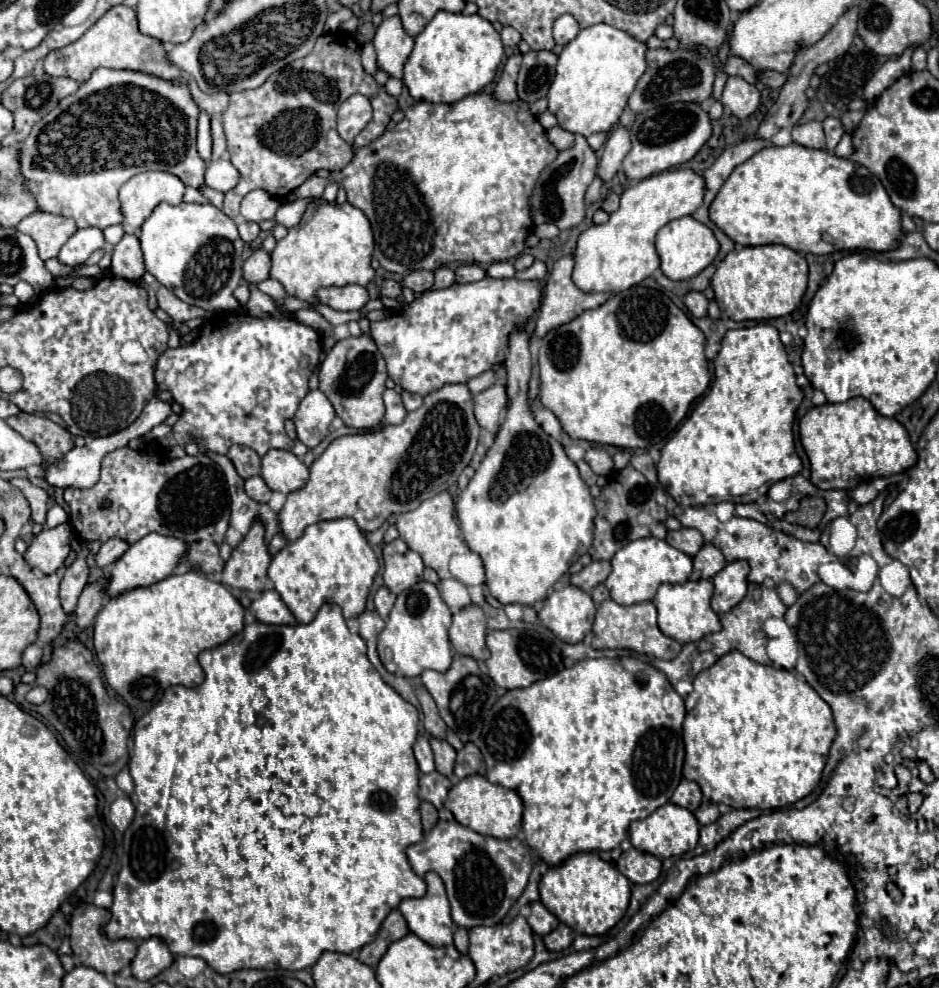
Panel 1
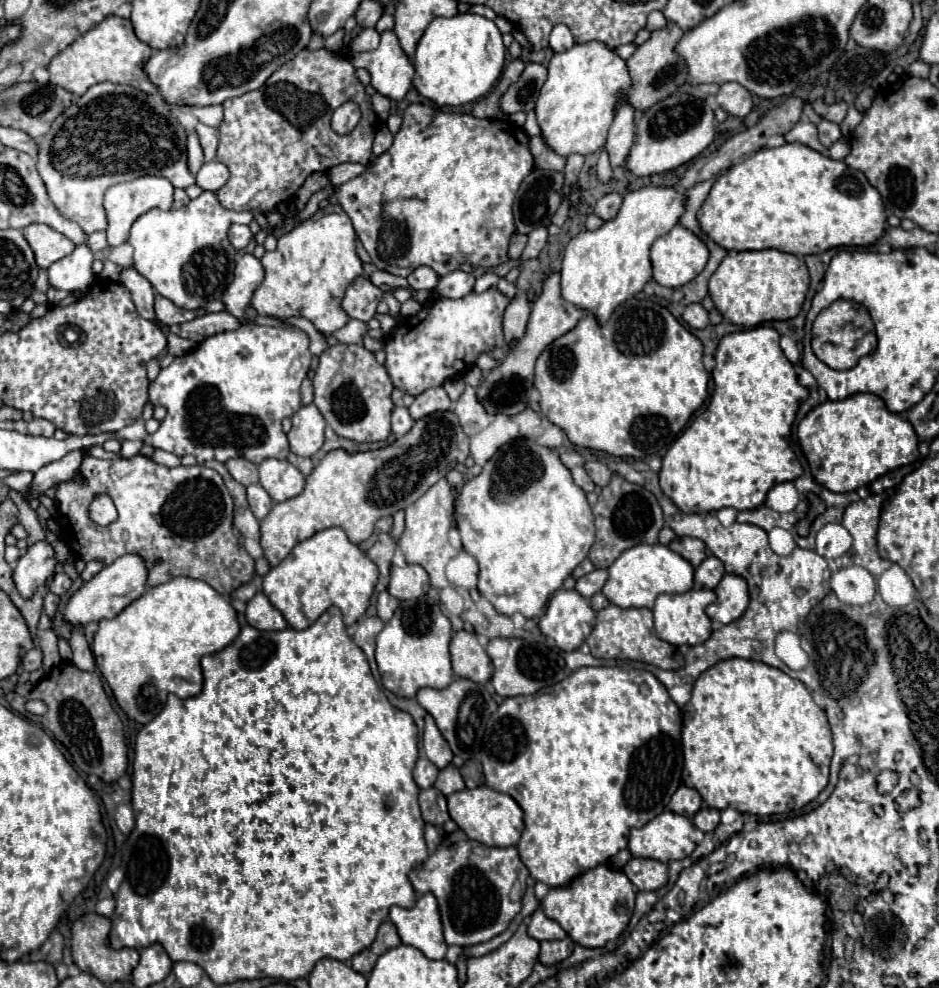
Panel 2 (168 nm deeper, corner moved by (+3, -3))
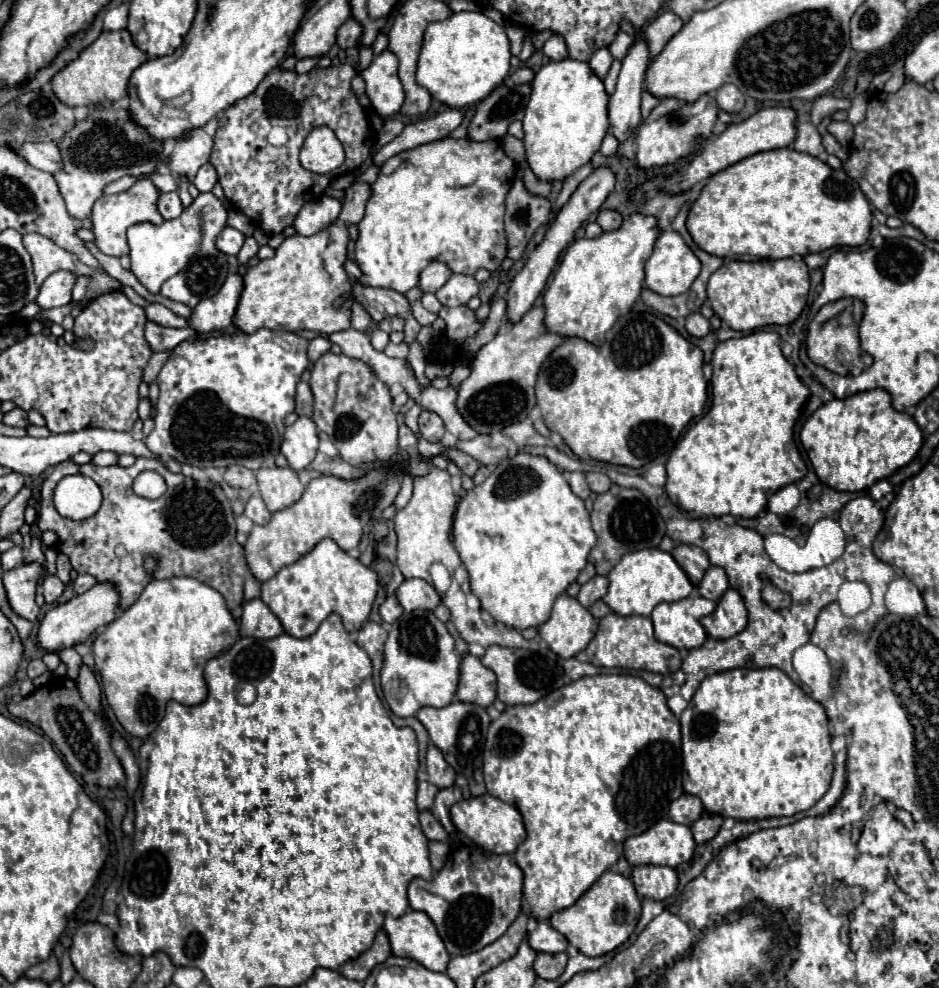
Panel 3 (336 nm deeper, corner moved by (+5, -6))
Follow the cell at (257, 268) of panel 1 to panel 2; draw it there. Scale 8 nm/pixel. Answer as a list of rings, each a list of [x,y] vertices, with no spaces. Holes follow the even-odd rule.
[[[245,253],[237,261],[235,277],[221,297],[225,311],[233,313],[233,317],[241,319],[245,315],[245,309],[247,309],[255,289],[263,281],[263,275],[265,275],[265,271],[263,271],[261,261],[257,257],[253,257],[251,253]]]

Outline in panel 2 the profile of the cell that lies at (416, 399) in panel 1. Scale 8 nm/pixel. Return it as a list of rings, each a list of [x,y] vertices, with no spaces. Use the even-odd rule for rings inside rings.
[[[433,387],[423,391],[421,395],[415,397],[415,401],[409,407],[411,417],[417,421],[421,417],[427,417],[429,413],[437,413],[437,411],[449,411],[453,407],[451,399],[447,397],[443,387]]]

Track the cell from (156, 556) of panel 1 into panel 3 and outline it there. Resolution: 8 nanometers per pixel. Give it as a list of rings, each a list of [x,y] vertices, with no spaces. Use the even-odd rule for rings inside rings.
[[[97,582],[93,588],[89,588],[87,592],[73,596],[71,600],[67,600],[65,604],[57,604],[53,606],[41,626],[39,626],[39,646],[45,650],[63,650],[67,646],[77,646],[81,642],[85,642],[99,626],[107,626],[109,622],[113,622],[117,618],[119,612],[119,590],[113,582]]]

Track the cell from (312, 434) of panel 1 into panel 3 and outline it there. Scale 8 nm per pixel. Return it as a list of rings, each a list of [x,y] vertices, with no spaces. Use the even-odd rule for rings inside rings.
[[[299,416],[283,434],[281,452],[289,460],[293,470],[303,470],[311,464],[317,454],[319,436],[317,426],[309,416]]]

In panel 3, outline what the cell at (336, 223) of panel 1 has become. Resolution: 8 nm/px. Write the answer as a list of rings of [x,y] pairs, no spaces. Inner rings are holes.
[[[353,184],[345,190],[345,202],[339,218],[327,230],[315,236],[289,236],[275,250],[273,258],[261,260],[257,266],[247,270],[239,308],[235,312],[235,326],[241,332],[253,334],[259,328],[293,332],[297,328],[305,328],[329,336],[351,326],[351,298],[343,300],[341,306],[335,306],[335,300],[349,296],[351,292],[351,276],[345,272],[349,244],[347,228],[351,224],[359,224],[363,218],[369,194],[369,184]]]

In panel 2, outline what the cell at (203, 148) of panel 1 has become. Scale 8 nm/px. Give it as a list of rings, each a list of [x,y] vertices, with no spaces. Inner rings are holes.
[[[191,133],[187,137],[187,165],[193,175],[197,175],[199,167],[203,165],[203,153],[201,153],[201,145],[197,141],[197,133]]]

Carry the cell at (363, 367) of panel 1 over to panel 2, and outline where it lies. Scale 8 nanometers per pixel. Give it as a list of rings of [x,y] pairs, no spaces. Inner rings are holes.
[[[335,345],[319,357],[319,367],[313,377],[315,405],[325,417],[327,425],[345,439],[357,443],[385,441],[391,435],[391,413],[395,409],[391,401],[393,383],[375,355],[361,345]]]

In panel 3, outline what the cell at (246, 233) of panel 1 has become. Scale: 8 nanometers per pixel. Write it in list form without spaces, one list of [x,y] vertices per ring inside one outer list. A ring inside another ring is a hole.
[[[231,226],[223,228],[223,232],[217,236],[217,248],[225,254],[239,254],[243,242],[245,242],[245,234]]]

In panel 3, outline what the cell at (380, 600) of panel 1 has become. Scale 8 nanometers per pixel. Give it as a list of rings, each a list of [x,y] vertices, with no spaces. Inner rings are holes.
[[[387,596],[387,600],[381,604],[379,608],[379,614],[381,614],[381,620],[383,622],[395,622],[401,614],[403,614],[403,608],[401,604],[395,600],[395,596]]]

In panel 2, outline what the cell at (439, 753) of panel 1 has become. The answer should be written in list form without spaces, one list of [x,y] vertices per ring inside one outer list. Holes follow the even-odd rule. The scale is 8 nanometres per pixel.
[[[449,765],[449,767],[441,769],[439,777],[435,781],[435,789],[439,789],[439,793],[445,795],[445,797],[449,797],[455,791],[465,789],[465,783],[463,783],[463,777],[461,777],[459,769],[455,765]]]

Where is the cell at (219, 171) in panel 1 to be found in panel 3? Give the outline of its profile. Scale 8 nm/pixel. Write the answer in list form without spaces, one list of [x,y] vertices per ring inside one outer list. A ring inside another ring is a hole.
[[[205,164],[203,168],[199,168],[193,184],[195,184],[195,188],[199,192],[211,192],[213,186],[217,184],[217,172],[215,172],[215,168],[211,164]]]

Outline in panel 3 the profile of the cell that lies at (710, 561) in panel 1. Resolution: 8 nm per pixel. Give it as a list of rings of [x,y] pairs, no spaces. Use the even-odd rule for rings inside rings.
[[[711,566],[711,568],[705,572],[703,580],[699,582],[697,592],[699,592],[703,598],[707,598],[707,600],[717,602],[727,588],[729,588],[729,582],[727,582],[725,570],[723,570],[723,568],[717,568],[717,566]]]

